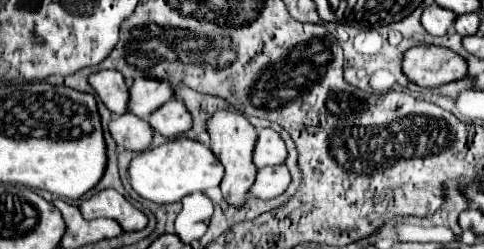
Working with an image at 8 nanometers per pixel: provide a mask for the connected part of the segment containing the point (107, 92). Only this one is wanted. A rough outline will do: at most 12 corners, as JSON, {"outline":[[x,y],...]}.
{"outline":[[97,71],[89,85],[111,113],[127,113],[119,71]]}

